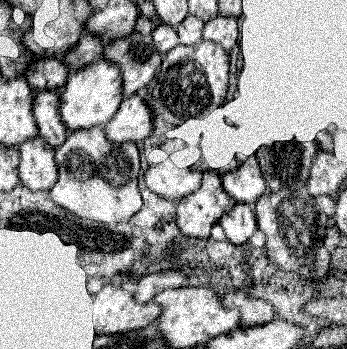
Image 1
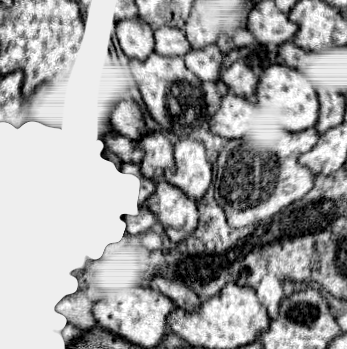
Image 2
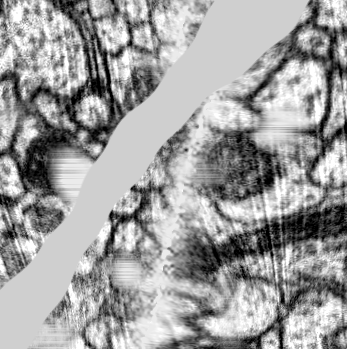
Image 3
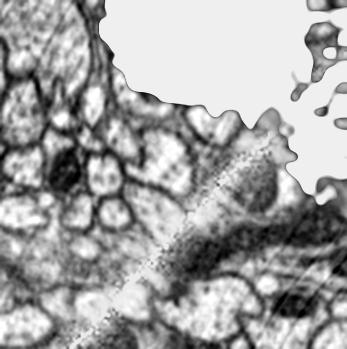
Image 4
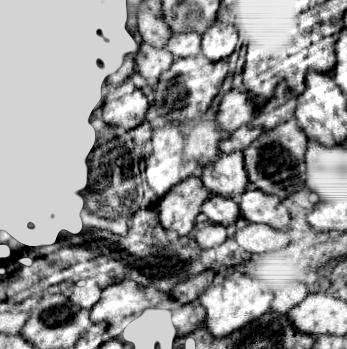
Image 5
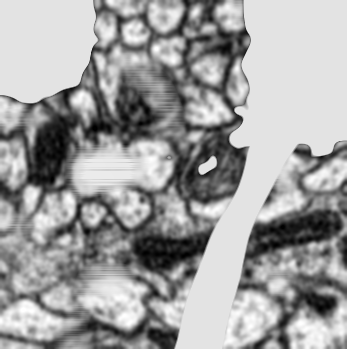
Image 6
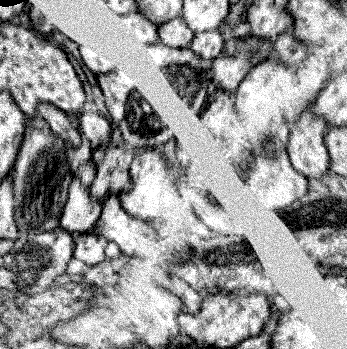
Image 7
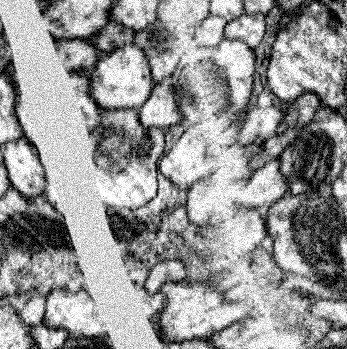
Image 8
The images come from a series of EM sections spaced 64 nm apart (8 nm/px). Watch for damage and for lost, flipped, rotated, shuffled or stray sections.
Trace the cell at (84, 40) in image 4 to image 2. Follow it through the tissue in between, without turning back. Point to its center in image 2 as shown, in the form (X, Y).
(43, 31)

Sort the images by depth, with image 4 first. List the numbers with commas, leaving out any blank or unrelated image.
4, 5, 2, 6, 3, 7, 1, 8

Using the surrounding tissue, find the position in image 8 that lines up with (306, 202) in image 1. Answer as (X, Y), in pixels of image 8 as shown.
(324, 204)

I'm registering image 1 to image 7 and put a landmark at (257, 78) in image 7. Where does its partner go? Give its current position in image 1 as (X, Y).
(104, 78)

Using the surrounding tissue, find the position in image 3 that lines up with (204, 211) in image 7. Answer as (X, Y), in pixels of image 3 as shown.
(220, 202)

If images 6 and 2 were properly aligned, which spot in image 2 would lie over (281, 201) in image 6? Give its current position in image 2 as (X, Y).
(281, 191)

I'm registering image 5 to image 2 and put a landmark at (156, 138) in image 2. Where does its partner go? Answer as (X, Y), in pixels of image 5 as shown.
(205, 131)

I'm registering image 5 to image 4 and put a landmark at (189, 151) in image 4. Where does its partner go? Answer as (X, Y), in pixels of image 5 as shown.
(145, 140)

